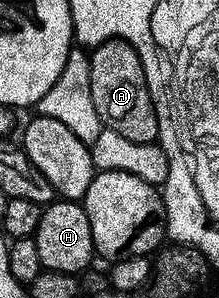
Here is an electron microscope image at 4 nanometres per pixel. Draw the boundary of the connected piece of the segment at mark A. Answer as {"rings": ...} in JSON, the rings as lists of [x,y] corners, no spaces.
{"rings":[[[110,39],[104,45],[93,48],[90,55],[90,72],[92,73],[92,101],[96,101],[96,113],[100,113],[103,128],[120,133],[120,137],[125,137],[127,141],[136,141],[136,145],[158,143],[160,121],[156,117],[156,105],[150,96],[144,65],[136,49],[132,49],[132,45],[128,45],[123,39]]]}

